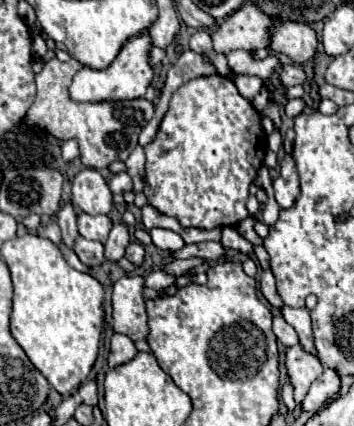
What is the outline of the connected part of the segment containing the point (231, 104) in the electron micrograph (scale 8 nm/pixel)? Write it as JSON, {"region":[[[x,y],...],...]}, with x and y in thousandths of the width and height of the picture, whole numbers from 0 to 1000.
{"region":[[[627,176],[542,185],[486,223],[441,326],[407,345],[407,458],[429,486],[497,509],[514,533],[672,528],[701,509],[701,439],[751,350],[734,265],[672,218],[661,190]]]}

